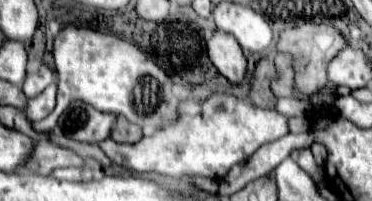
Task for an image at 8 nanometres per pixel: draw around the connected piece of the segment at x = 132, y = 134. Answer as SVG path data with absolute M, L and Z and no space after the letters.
M123 116L117 118L117 124L115 124L115 128L111 130L111 140L133 144L133 142L137 142L139 138L141 138L141 130L139 130L135 124L129 124Z

